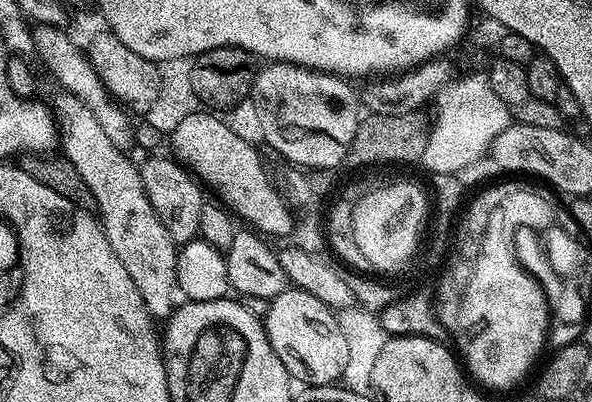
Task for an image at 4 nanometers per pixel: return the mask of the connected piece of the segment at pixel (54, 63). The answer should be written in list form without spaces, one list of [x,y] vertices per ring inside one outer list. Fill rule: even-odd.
[[[43,26],[38,33],[38,38],[35,40],[35,48],[47,69],[60,82],[59,86],[63,90],[71,92],[72,95],[78,96],[85,105],[94,113],[94,117],[98,120],[98,125],[102,126],[106,135],[110,137],[116,146],[125,146],[125,142],[131,140],[132,127],[129,123],[129,114],[125,108],[118,104],[108,92],[108,88],[103,81],[98,77],[97,71],[93,69],[87,58],[76,46],[75,40],[69,38],[67,32],[61,28]]]

